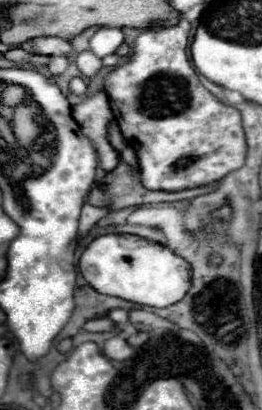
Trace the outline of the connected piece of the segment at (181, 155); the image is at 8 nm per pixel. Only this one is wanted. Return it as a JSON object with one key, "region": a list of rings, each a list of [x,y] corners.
{"region":[[[188,20],[170,28],[144,30],[128,60],[104,80],[114,118],[136,150],[142,184],[150,190],[178,192],[206,186],[244,166],[246,138],[240,112],[216,100],[198,80],[186,56],[188,32]]]}

